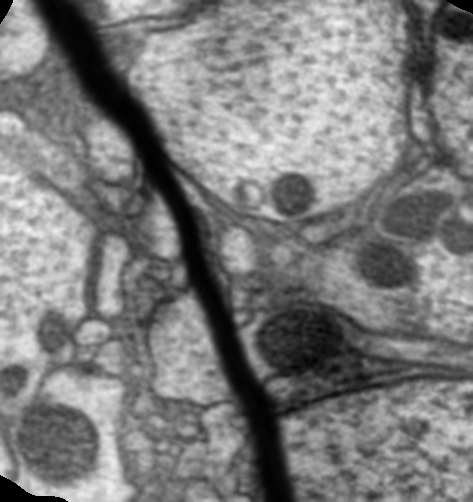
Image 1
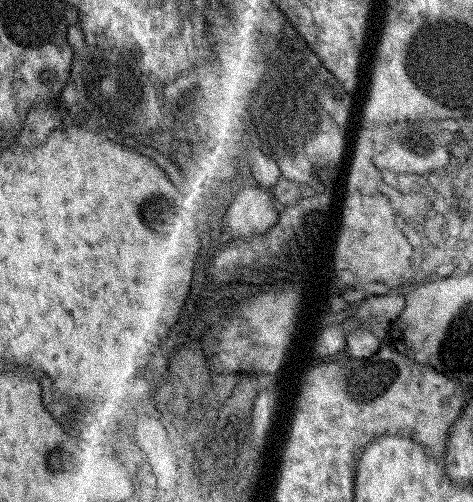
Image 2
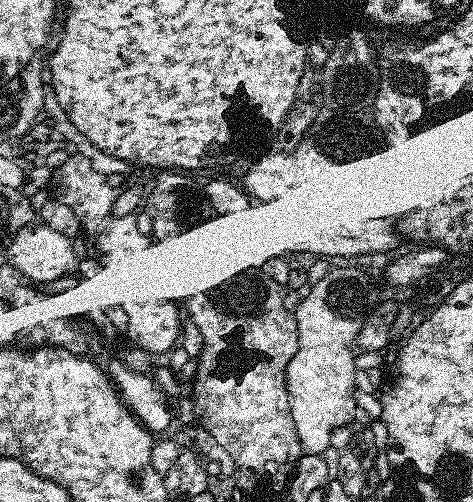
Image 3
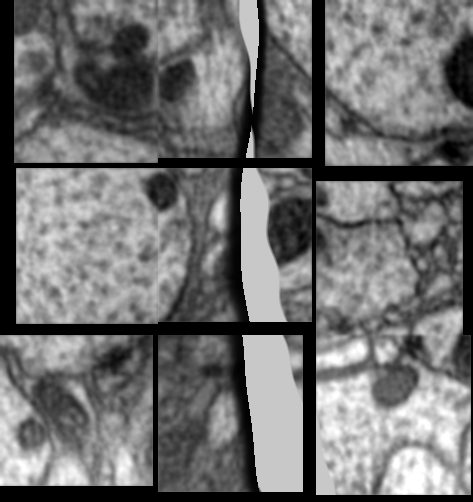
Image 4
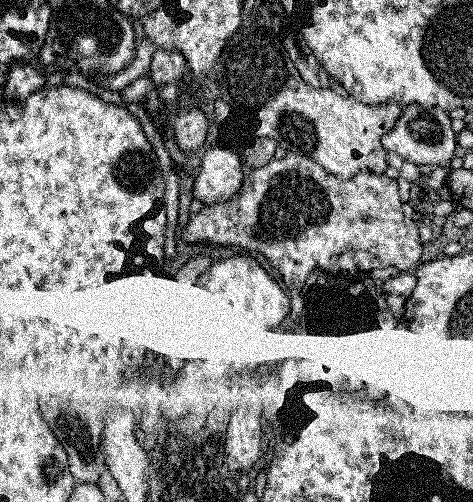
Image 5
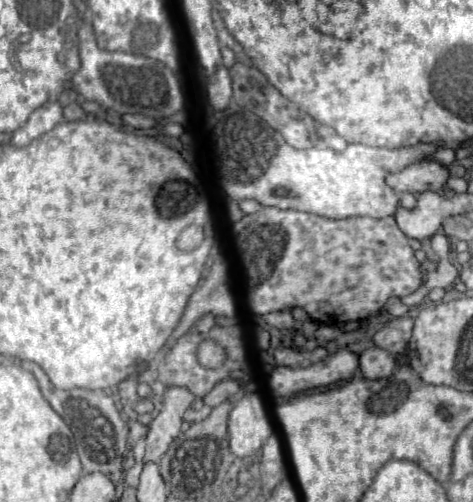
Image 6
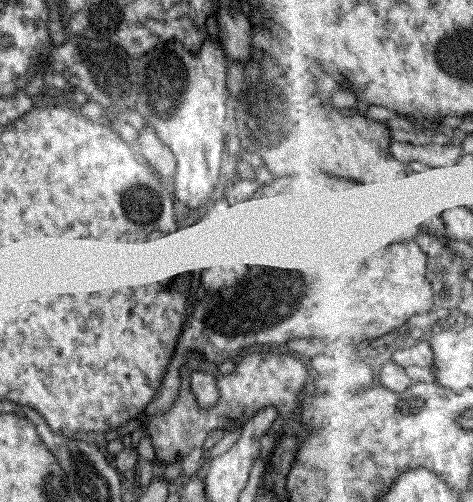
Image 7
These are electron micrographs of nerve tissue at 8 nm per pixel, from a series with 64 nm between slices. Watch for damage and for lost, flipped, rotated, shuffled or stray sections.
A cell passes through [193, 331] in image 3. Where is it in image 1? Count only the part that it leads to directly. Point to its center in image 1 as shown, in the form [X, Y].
[180, 278]

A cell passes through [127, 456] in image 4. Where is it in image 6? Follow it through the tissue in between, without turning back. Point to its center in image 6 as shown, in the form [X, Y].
[153, 493]

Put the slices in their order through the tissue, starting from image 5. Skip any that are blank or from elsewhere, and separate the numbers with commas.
5, 2, 4, 6, 1, 7, 3

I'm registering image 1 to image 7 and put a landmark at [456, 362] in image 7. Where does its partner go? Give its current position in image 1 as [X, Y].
[80, 394]

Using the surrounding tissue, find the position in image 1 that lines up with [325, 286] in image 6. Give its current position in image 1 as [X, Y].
[195, 324]

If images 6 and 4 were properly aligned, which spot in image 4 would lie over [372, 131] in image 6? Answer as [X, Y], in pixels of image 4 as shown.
[398, 123]

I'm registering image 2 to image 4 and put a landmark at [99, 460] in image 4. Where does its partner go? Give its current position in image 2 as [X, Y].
[140, 469]

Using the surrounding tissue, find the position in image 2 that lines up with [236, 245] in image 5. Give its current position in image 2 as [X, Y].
[282, 271]

